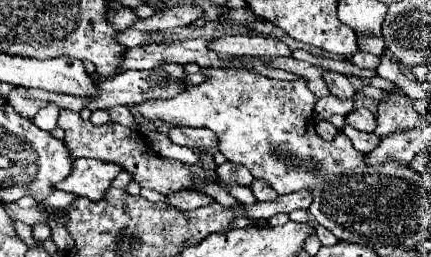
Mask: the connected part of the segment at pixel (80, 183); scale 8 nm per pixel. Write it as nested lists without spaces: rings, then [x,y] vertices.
[[[77,159],[73,173],[55,185],[55,189],[75,193],[79,197],[101,199],[111,187],[113,179],[121,173],[121,167],[115,163],[103,163],[101,159]]]

